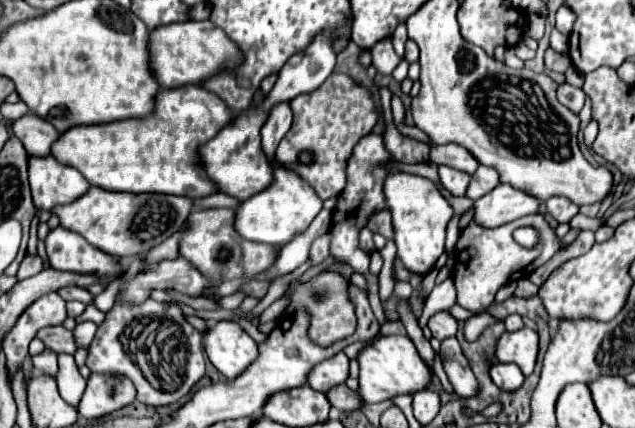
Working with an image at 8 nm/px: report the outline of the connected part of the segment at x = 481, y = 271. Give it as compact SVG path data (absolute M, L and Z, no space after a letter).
M528 215L526 225L538 227L538 251L528 251L526 247L520 247L512 239L512 231L518 229L516 221L506 223L498 229L484 229L476 225L474 221L460 233L458 245L456 245L456 269L454 269L454 285L456 285L456 303L464 309L468 309L474 315L484 313L492 301L496 291L518 277L522 271L528 271L530 265L538 265L540 261L544 263L548 257L552 257L560 249L560 237L554 233L554 229L544 221L542 215Z

